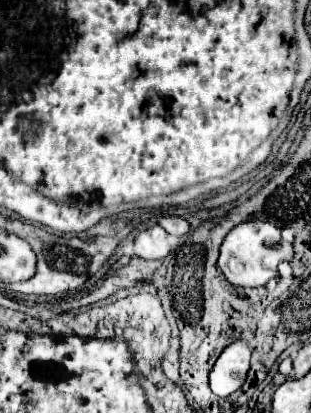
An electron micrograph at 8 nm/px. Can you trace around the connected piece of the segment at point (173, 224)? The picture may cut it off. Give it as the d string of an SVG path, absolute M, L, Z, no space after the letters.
M160 217L158 223L170 233L170 235L186 235L190 231L190 223L182 217Z

